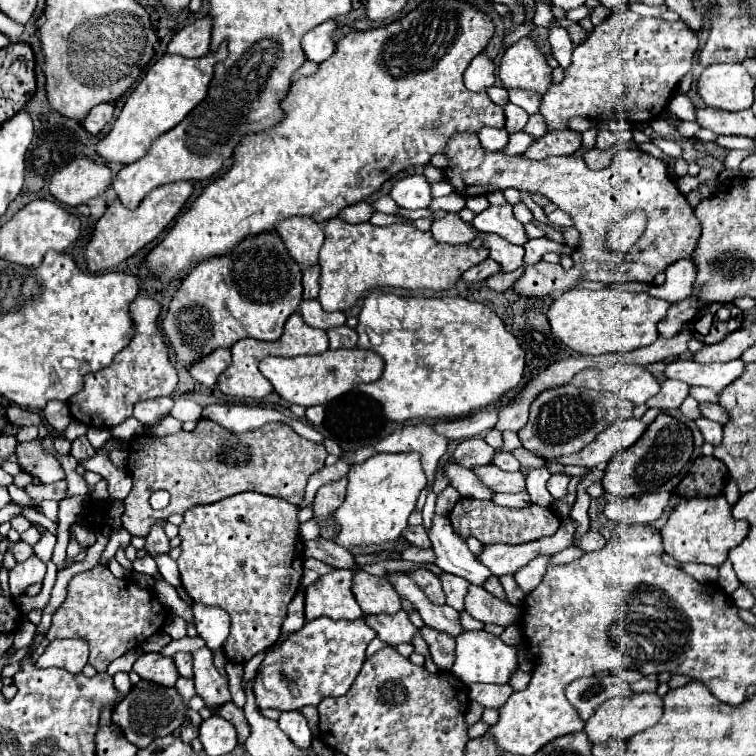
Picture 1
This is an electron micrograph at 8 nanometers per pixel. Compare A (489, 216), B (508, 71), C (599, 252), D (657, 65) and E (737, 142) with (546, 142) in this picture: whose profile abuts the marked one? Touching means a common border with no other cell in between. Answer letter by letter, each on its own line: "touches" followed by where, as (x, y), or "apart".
A: apart
B: apart
C: touches (551, 156)
D: touches (557, 129)
E: apart

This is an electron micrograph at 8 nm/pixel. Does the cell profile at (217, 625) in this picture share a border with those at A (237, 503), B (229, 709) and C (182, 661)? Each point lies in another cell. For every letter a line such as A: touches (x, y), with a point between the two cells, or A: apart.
A: touches (224, 610)
B: apart
C: apart

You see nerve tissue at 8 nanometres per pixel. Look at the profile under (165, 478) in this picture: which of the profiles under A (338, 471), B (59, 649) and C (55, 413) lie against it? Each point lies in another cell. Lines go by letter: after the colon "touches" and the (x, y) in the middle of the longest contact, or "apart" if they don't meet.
A: touches (307, 482)
B: apart
C: apart

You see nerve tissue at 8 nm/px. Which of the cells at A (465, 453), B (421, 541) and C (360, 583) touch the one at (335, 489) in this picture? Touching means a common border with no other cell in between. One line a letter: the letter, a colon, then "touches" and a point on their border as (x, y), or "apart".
A: apart
B: apart
C: apart

